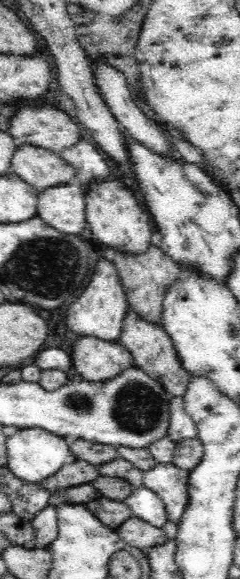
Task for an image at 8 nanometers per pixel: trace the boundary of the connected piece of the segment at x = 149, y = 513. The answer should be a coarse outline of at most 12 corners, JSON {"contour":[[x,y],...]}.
{"contour":[[144,485],[125,499],[132,514],[155,527],[168,513],[157,493]]}

